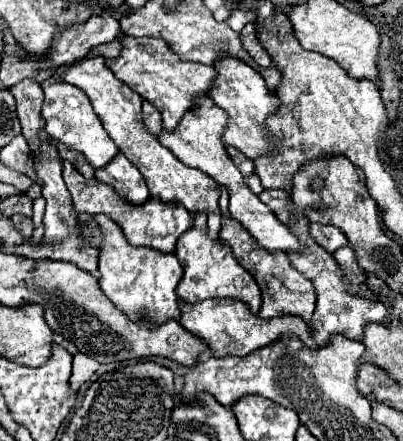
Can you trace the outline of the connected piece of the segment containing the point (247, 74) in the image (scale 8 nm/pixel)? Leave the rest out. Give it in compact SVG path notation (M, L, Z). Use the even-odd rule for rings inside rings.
M223 58L219 60L219 64L215 64L217 68L217 84L211 90L211 98L213 102L223 108L229 114L229 124L225 128L223 134L223 142L227 146L235 146L239 148L247 158L255 160L259 156L271 154L275 152L275 138L269 136L269 128L267 128L267 118L273 116L279 110L279 98L275 94L271 94L265 86L263 76L259 76L257 70L253 70L251 66L235 60L235 58Z

